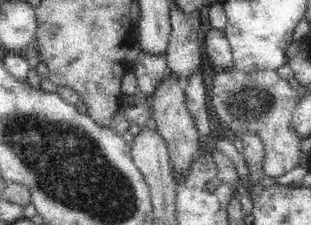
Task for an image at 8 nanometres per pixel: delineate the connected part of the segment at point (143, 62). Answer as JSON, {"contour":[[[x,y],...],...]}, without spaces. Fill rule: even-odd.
{"contour":[[[139,50],[132,66],[137,77],[138,91],[142,92],[151,101],[151,95],[168,70],[166,54],[152,55]]]}

